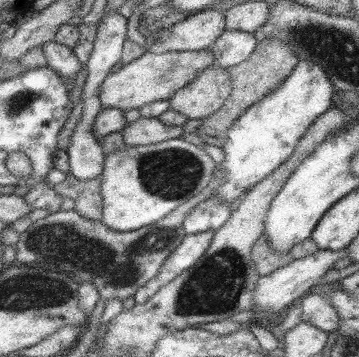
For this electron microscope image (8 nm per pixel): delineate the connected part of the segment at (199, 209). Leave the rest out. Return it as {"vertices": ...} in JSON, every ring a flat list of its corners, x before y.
{"vertices":[[207,199,194,206,186,214,183,232,185,234,197,234,209,230,215,232,227,221,231,213,228,203,223,205,217,199]]}

